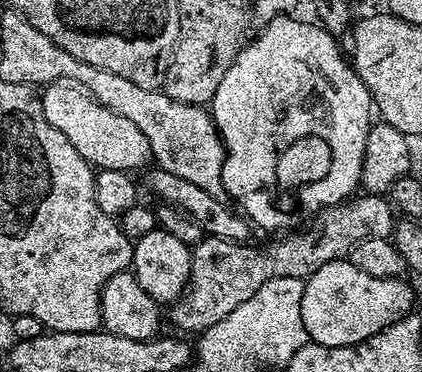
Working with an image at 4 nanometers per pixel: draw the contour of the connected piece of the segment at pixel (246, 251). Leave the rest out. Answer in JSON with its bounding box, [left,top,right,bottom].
[170,194,395,332]

